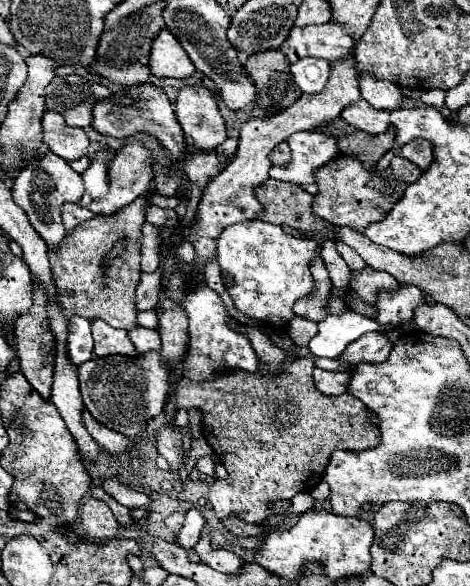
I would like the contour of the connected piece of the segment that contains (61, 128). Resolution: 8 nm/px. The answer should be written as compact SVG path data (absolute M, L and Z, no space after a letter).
M45 111L41 123L43 123L43 142L56 155L69 162L87 153L89 147L87 133L83 129L69 127L59 113Z

